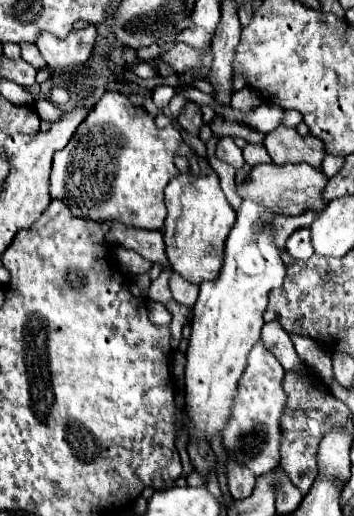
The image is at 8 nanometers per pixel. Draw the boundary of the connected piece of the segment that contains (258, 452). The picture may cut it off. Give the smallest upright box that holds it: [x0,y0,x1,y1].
[222,341,286,475]

